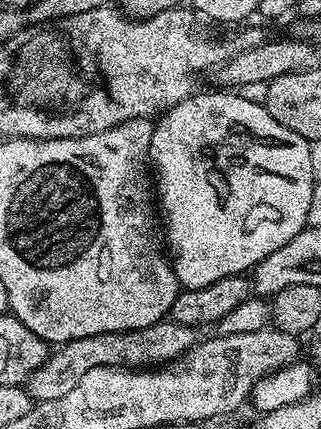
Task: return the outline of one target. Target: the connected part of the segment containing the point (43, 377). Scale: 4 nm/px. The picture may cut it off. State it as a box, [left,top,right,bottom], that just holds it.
[27,296,270,401]

